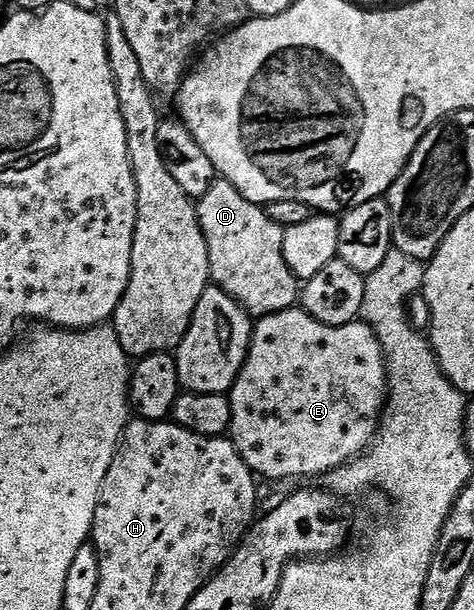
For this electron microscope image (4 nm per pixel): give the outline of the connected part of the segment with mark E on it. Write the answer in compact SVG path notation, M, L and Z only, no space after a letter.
M293 307L286 311L278 311L269 317L261 317L255 322L252 331L252 342L246 355L246 363L230 390L228 402L232 412L232 428L230 439L236 444L238 455L250 468L257 478L268 483L276 481L288 481L291 477L320 477L340 469L347 465L349 461L359 457L365 449L371 445L376 437L376 430L380 428L380 418L384 412L384 406L388 399L388 364L384 361L384 352L374 335L374 331L369 325L365 325L363 320L351 321L348 325L327 325L318 323L302 307Z

